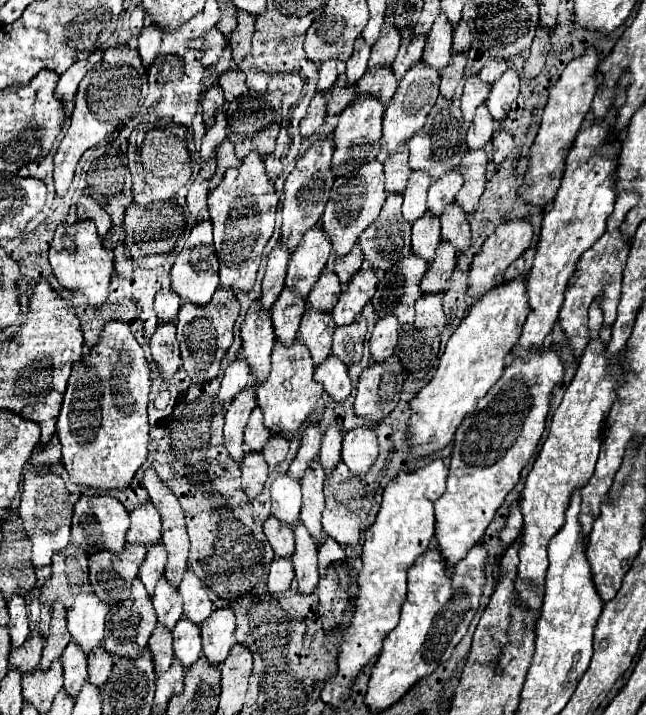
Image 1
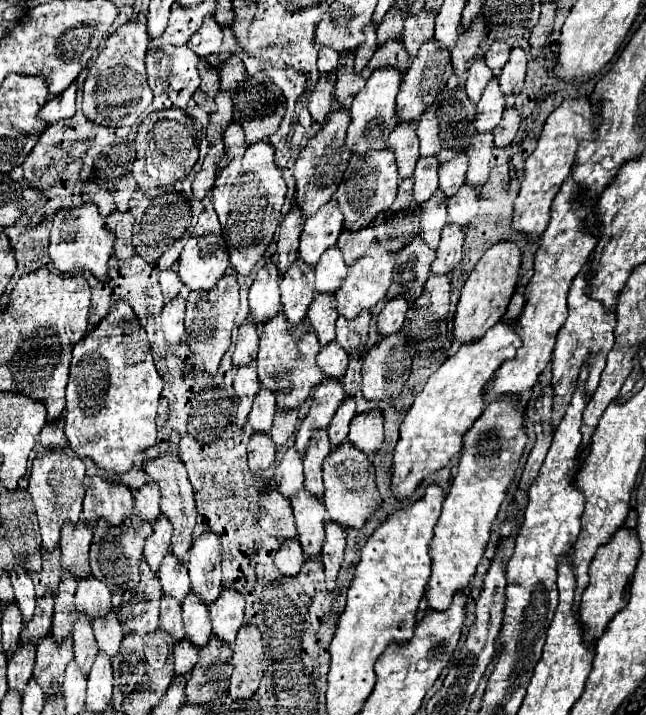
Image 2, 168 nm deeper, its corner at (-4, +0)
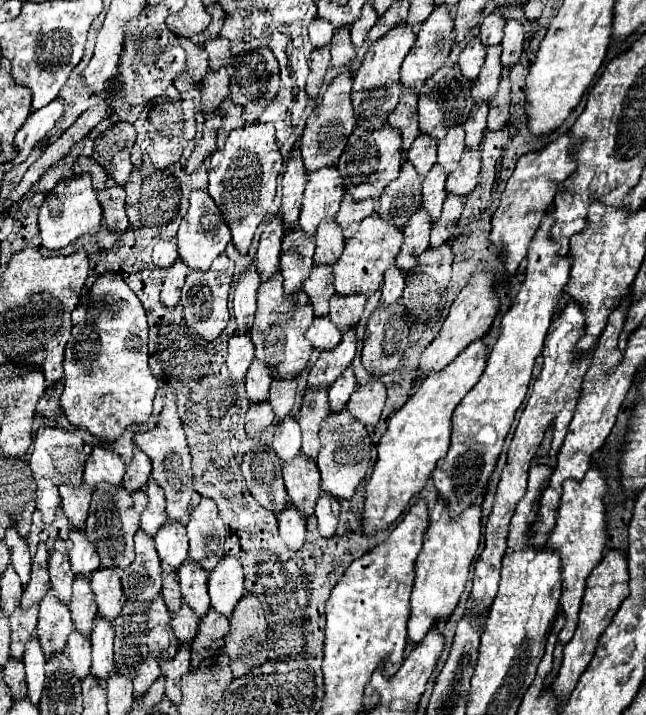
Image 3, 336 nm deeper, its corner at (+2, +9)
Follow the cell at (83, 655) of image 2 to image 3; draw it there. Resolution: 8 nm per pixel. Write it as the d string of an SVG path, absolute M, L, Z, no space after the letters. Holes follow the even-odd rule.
M82 578L74 580L72 586L72 600L68 604L72 612L72 622L80 634L86 638L92 634L94 618L96 618L96 606L94 606L94 596L90 590L90 582L82 582Z

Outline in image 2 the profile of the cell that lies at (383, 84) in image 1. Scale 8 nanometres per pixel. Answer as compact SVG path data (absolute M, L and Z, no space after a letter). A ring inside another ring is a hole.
M390 39L384 43L384 47L378 47L374 57L368 63L368 71L374 71L378 67L398 67L406 71L410 67L410 55L404 51L404 45L396 39Z

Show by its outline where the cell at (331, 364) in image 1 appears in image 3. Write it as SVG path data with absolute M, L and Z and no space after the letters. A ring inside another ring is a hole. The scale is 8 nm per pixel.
M314 318L314 324L310 330L306 330L306 338L312 342L312 346L320 352L324 350L334 350L334 346L340 344L340 332L338 328L330 322L330 318Z

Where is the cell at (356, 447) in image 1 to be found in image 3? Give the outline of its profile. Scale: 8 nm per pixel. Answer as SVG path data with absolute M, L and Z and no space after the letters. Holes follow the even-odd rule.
M374 380L362 388L358 386L350 396L350 402L346 408L360 424L364 424L366 428L374 428L380 420L384 400L386 400L386 386Z

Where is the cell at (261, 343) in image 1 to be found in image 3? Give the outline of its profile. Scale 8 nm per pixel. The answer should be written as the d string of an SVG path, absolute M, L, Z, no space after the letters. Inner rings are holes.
M276 216L272 222L268 222L268 226L264 228L262 236L260 236L260 244L258 244L258 252L254 258L254 264L258 268L260 280L266 282L270 280L280 266L280 244L282 244L282 220Z

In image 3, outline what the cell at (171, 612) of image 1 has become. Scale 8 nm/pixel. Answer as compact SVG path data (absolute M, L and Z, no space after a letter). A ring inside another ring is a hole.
M166 522L156 534L156 550L162 562L178 570L188 558L188 538L182 522Z

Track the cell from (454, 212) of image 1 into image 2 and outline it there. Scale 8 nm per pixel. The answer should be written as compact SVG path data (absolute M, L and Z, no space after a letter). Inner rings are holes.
M460 187L460 191L448 199L448 215L452 223L468 225L478 213L478 191L476 187Z

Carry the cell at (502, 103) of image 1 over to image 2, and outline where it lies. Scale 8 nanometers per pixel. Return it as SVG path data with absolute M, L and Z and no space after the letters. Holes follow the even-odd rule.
M514 47L510 51L508 63L500 71L500 89L504 95L520 93L526 77L526 53L522 47Z

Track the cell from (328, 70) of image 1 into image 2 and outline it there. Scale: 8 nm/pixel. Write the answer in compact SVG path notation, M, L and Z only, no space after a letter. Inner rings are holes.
M322 47L320 55L318 55L318 71L320 73L332 73L338 65L340 53L332 51L332 47Z

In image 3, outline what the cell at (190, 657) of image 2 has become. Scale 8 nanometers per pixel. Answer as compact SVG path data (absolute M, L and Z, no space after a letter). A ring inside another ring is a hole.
M182 604L182 610L178 614L170 616L170 626L178 638L178 644L186 646L194 640L194 634L198 630L198 622L200 622L198 616L186 604Z

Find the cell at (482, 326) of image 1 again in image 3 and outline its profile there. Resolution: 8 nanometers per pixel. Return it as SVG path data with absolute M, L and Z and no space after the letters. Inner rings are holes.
M484 338L468 344L446 370L428 374L408 402L390 418L388 432L378 444L378 460L366 484L364 530L374 532L390 526L430 478L436 462L446 456L452 434L452 414L468 390L480 380L486 366L488 344Z

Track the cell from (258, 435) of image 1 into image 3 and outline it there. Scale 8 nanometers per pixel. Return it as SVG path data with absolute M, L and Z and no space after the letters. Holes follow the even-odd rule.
M252 362L250 370L246 374L246 392L250 404L262 404L268 400L268 390L270 390L270 372L268 366L262 366L262 362Z

